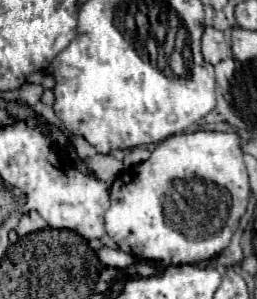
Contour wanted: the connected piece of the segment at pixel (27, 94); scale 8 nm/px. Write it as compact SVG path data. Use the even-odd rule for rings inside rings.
M24 83L20 89L18 89L18 95L20 95L20 101L26 103L26 105L36 105L42 97L42 85L34 85L34 83Z

